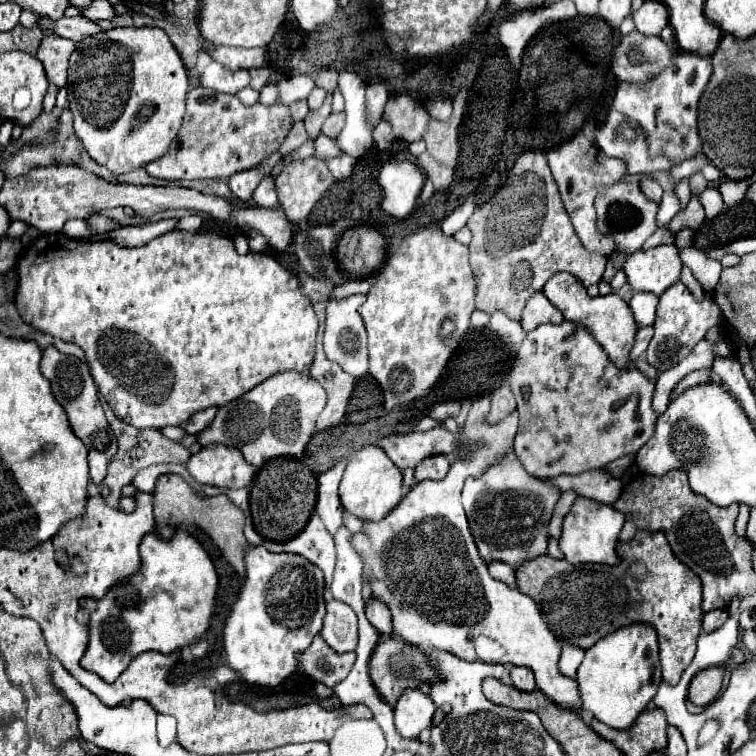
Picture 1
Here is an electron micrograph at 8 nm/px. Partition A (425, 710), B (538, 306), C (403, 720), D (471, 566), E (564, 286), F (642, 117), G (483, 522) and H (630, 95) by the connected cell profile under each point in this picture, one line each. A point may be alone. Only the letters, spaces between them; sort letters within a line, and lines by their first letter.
A C
B
D
E
F H
G

